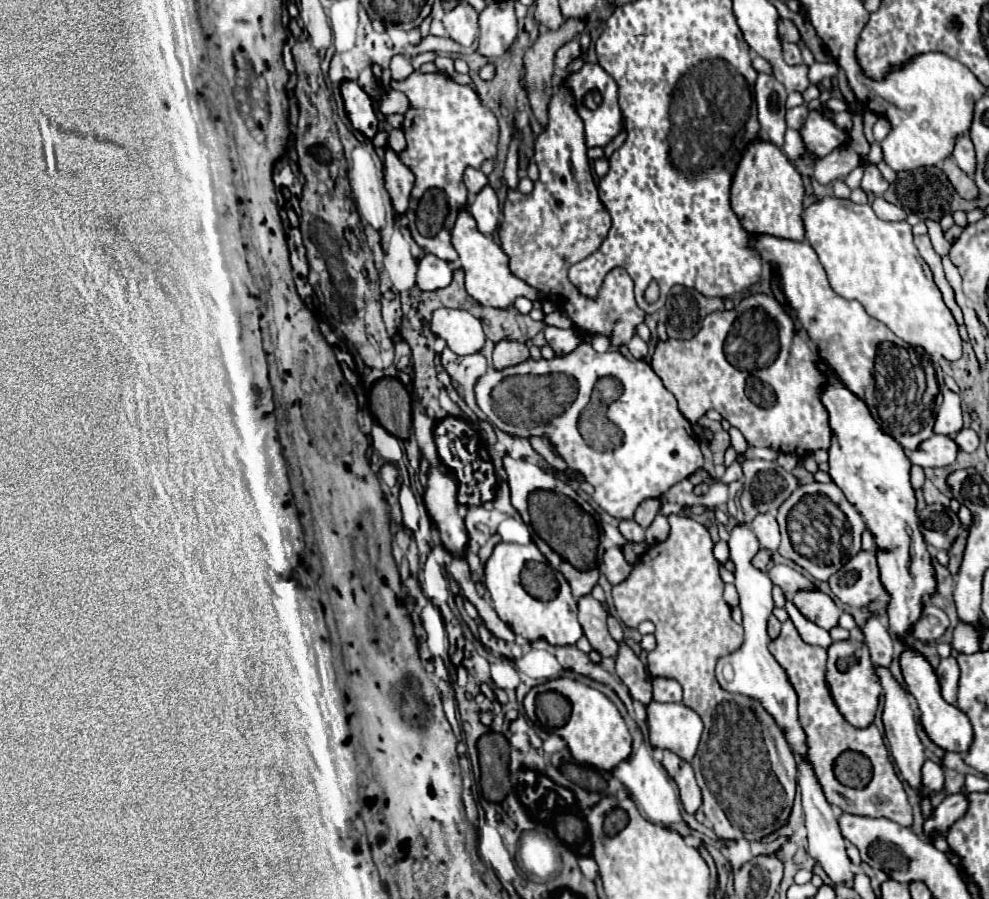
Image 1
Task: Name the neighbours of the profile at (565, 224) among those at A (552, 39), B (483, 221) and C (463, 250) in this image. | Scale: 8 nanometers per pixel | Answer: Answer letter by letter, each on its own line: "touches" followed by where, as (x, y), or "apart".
A: touches (547, 109)
B: touches (499, 221)
C: touches (514, 274)

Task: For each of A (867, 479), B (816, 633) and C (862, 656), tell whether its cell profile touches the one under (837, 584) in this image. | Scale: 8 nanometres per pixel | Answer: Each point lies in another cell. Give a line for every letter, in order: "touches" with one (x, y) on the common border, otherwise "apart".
A: touches (879, 572)
B: apart
C: apart

